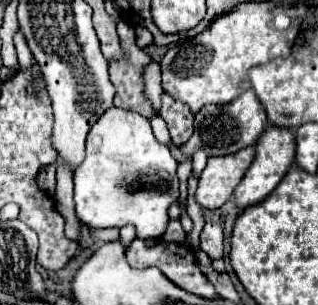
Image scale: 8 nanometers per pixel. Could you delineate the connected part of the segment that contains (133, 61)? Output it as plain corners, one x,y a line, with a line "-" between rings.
121,21
117,25
117,33
119,33
121,47
125,49
125,59
109,63
111,83
117,89
115,107
131,109
151,119
155,117
155,113
149,101
145,101
145,93
143,93
145,85
141,81
141,69
145,69
145,65
149,65
153,59
151,55
147,55
143,49
135,45
135,31
131,25

